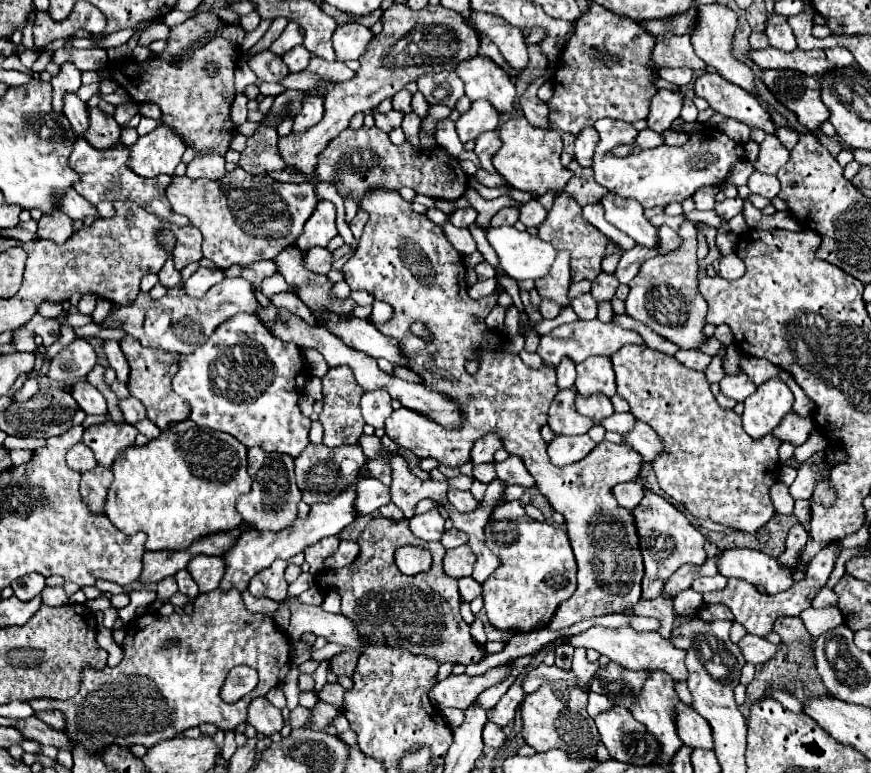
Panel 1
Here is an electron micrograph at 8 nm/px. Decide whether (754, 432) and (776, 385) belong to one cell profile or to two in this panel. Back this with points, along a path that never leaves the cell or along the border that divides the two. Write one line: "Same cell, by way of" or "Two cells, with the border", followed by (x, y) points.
Same cell, by way of (757, 430)

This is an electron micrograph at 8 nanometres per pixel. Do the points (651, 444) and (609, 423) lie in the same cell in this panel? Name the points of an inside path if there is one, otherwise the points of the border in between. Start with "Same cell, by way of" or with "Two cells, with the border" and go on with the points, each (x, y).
Two cells, with the border (625, 442), (627, 436), (631, 433), (631, 430), (635, 429), (636, 423), (638, 421)

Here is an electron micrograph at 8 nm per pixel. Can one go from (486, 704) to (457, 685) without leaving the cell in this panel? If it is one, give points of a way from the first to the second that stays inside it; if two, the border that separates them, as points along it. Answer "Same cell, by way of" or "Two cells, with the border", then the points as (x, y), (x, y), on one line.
Two cells, with the border (474, 704), (475, 700), (485, 690), (490, 689), (490, 687), (499, 685), (501, 682), (509, 680)

